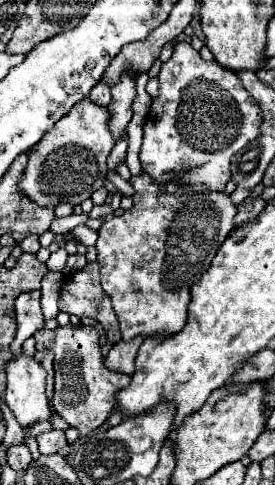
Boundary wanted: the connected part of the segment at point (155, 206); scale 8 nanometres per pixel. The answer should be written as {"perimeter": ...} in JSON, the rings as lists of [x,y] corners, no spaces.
{"perimeter":[[[147,173],[133,177],[131,185],[135,187],[133,195],[133,209],[125,211],[121,217],[113,214],[108,204],[95,205],[89,213],[90,218],[102,218],[103,227],[99,229],[97,239],[97,263],[101,267],[101,285],[105,293],[113,301],[113,309],[117,313],[119,329],[123,341],[131,341],[137,335],[141,337],[155,337],[163,335],[169,337],[183,329],[187,321],[187,305],[189,305],[189,291],[191,285],[199,281],[199,277],[211,265],[217,249],[225,241],[225,237],[233,229],[233,217],[237,207],[231,203],[229,195],[219,193],[205,193],[197,195],[189,187],[177,187],[175,183],[167,183],[165,189],[157,187]]]}

